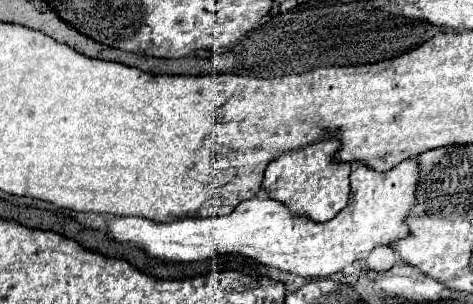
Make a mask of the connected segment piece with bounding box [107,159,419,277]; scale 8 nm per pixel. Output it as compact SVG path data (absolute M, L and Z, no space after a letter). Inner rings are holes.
M407 159L393 169L379 173L367 165L357 165L351 171L351 195L347 207L327 223L313 223L305 217L293 217L285 205L277 205L273 199L253 197L249 201L241 201L231 215L225 217L199 217L199 219L177 219L171 223L153 223L141 217L107 217L107 235L117 243L133 243L149 253L159 261L175 261L175 263L189 263L189 261L205 261L215 255L229 255L239 253L251 257L263 265L289 271L303 277L325 277L341 271L345 265L365 257L379 245L389 245L397 239L403 239L409 229L405 225L407 213L413 209L413 195L415 185L419 179L419 165L415 159Z

